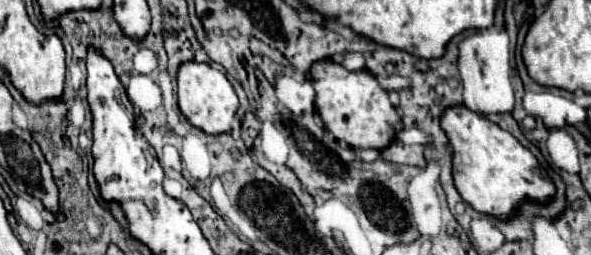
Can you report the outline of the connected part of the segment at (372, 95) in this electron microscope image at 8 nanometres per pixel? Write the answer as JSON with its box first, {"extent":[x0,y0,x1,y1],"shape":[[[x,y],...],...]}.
{"extent":[311,59,403,151],"shape":[[[325,59],[313,63],[311,83],[317,91],[315,107],[325,123],[325,129],[331,131],[335,139],[345,141],[353,149],[383,151],[403,129],[403,119],[389,101],[389,93],[377,83],[377,79],[369,71],[349,73],[343,65]]]}

